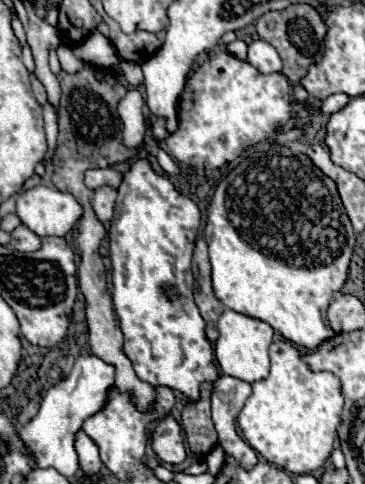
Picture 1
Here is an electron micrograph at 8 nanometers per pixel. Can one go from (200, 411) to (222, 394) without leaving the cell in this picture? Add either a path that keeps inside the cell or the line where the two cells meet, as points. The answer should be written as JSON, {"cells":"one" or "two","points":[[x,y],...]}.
{"cells":"two","points":[[212,381],[212,392],[210,397],[211,412],[212,421],[215,430],[217,431],[218,443]]}

